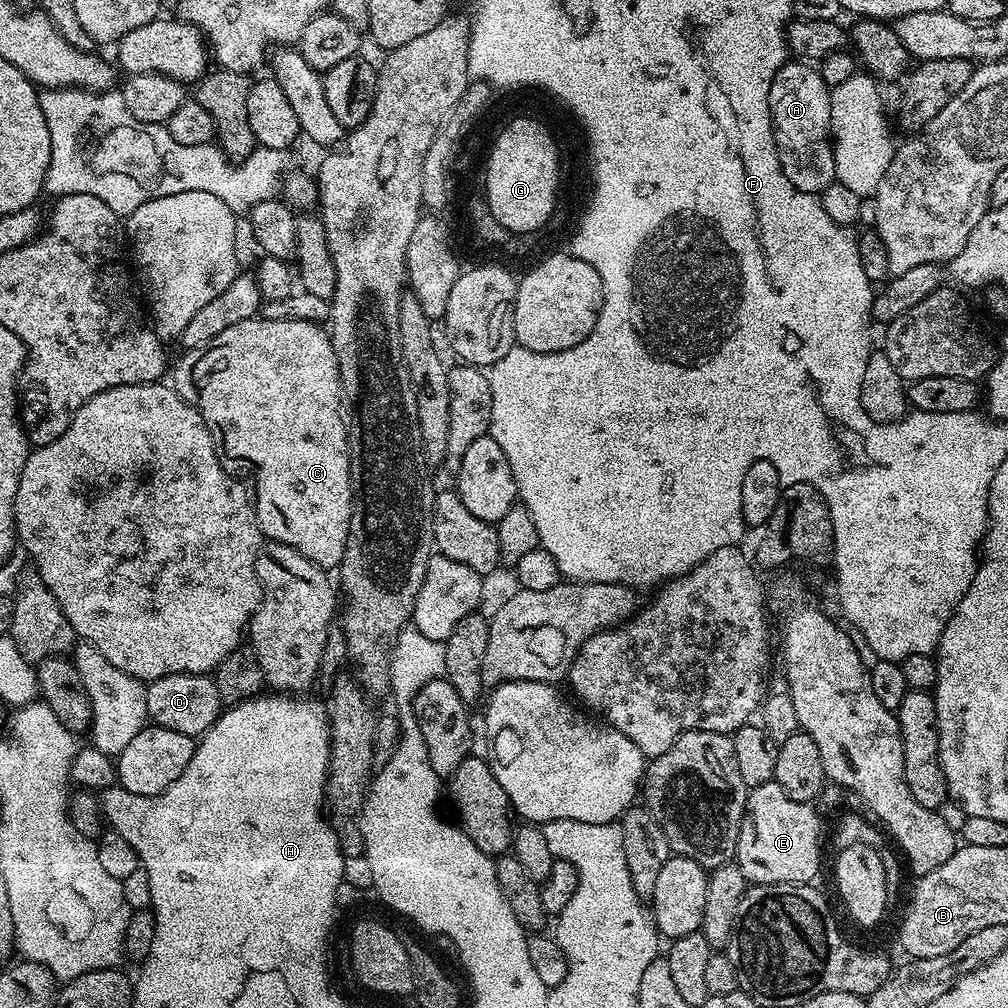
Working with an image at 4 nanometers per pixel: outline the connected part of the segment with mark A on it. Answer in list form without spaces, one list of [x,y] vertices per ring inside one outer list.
[[[789,62],[783,64],[770,86],[770,114],[772,115],[772,129],[778,150],[778,162],[782,162],[782,170],[790,182],[803,192],[819,194],[837,183],[834,170],[834,154],[832,153],[832,127],[830,126],[830,98],[829,86],[822,82],[819,71],[808,62]]]

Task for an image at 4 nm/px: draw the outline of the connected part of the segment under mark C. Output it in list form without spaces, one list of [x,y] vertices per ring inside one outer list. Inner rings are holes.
[[[253,318],[246,322],[238,322],[238,326],[230,326],[230,330],[222,330],[218,338],[214,338],[204,348],[189,348],[184,357],[176,364],[172,372],[171,383],[177,394],[198,410],[198,414],[206,422],[216,447],[222,466],[237,478],[252,476],[251,487],[254,489],[254,507],[256,520],[260,523],[261,537],[269,541],[285,544],[298,550],[310,562],[314,562],[325,570],[336,570],[340,567],[340,559],[346,546],[346,538],[350,530],[352,517],[352,475],[348,461],[348,429],[342,415],[342,397],[340,394],[340,371],[338,358],[334,354],[332,337],[319,324],[302,322],[301,320],[266,320]]]

